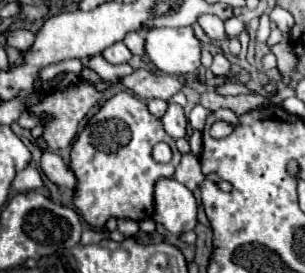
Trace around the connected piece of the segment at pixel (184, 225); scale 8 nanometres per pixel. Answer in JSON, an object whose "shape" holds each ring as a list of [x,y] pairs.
{"shape":[[[160,179],[154,187],[154,221],[162,223],[170,233],[180,235],[182,231],[192,231],[198,223],[198,205],[190,189],[186,189],[176,179]]]}

